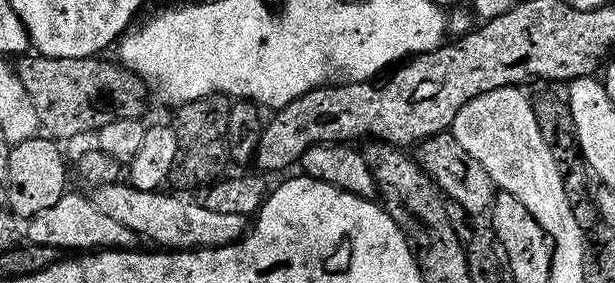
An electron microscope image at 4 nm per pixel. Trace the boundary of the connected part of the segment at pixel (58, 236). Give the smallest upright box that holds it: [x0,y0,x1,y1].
[25,192,141,252]

